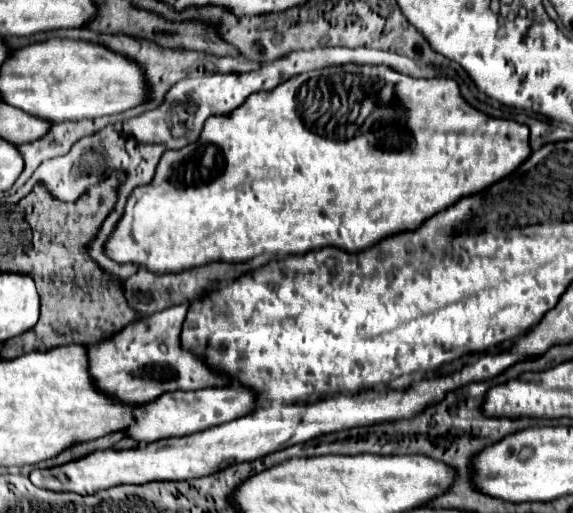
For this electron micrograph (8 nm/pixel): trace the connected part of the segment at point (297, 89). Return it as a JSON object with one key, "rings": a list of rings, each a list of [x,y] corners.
{"rings":[[[376,64],[330,66],[324,70],[292,76],[290,80],[286,80],[284,84],[276,86],[270,92],[254,92],[252,96],[246,98],[242,106],[238,106],[230,114],[210,116],[202,128],[198,144],[194,142],[180,150],[166,150],[156,166],[156,174],[152,182],[134,188],[132,194],[128,196],[124,214],[104,244],[104,254],[118,264],[134,264],[154,274],[166,274],[166,272],[176,274],[216,260],[246,262],[260,254],[276,254],[276,256],[306,254],[314,248],[322,248],[330,244],[334,244],[336,248],[346,248],[348,252],[360,252],[362,248],[376,244],[376,240],[388,236],[390,232],[398,232],[402,228],[414,228],[418,220],[426,220],[426,216],[438,212],[438,208],[446,208],[446,204],[454,204],[458,196],[466,196],[470,192],[478,192],[478,188],[484,188],[486,184],[494,184],[494,180],[500,180],[502,176],[506,176],[506,172],[512,172],[522,160],[526,160],[530,152],[532,150],[528,146],[528,128],[524,124],[504,118],[492,118],[472,108],[460,96],[458,84],[454,80],[410,78],[388,66],[376,66]]]}

